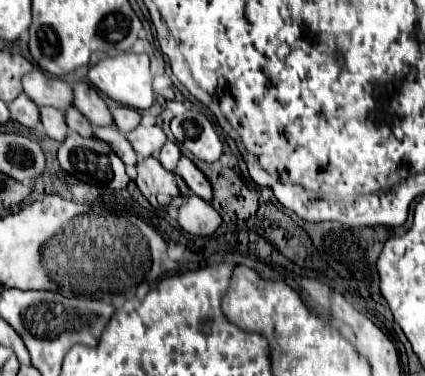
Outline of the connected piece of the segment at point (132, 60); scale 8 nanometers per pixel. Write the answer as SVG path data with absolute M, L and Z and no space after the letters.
M120 53L116 57L108 57L98 61L96 65L90 67L88 71L88 79L90 83L102 91L104 95L108 95L110 99L134 107L134 109L150 109L154 103L154 95L152 95L152 73L150 73L150 61L148 55L136 55L136 53Z

